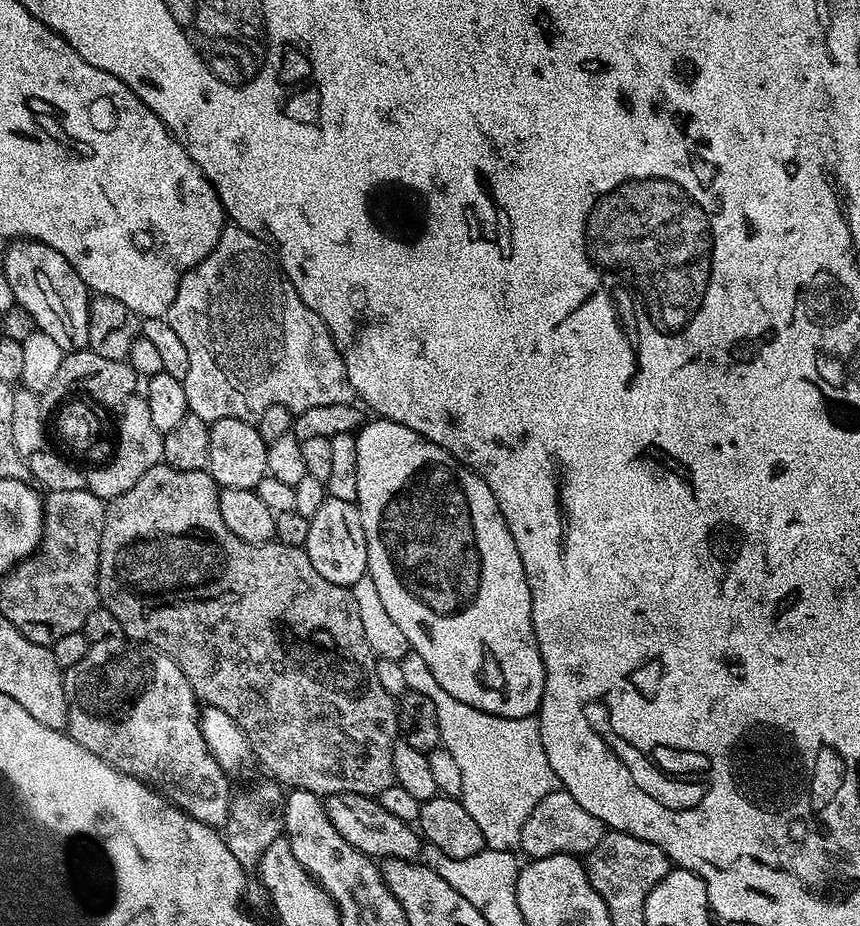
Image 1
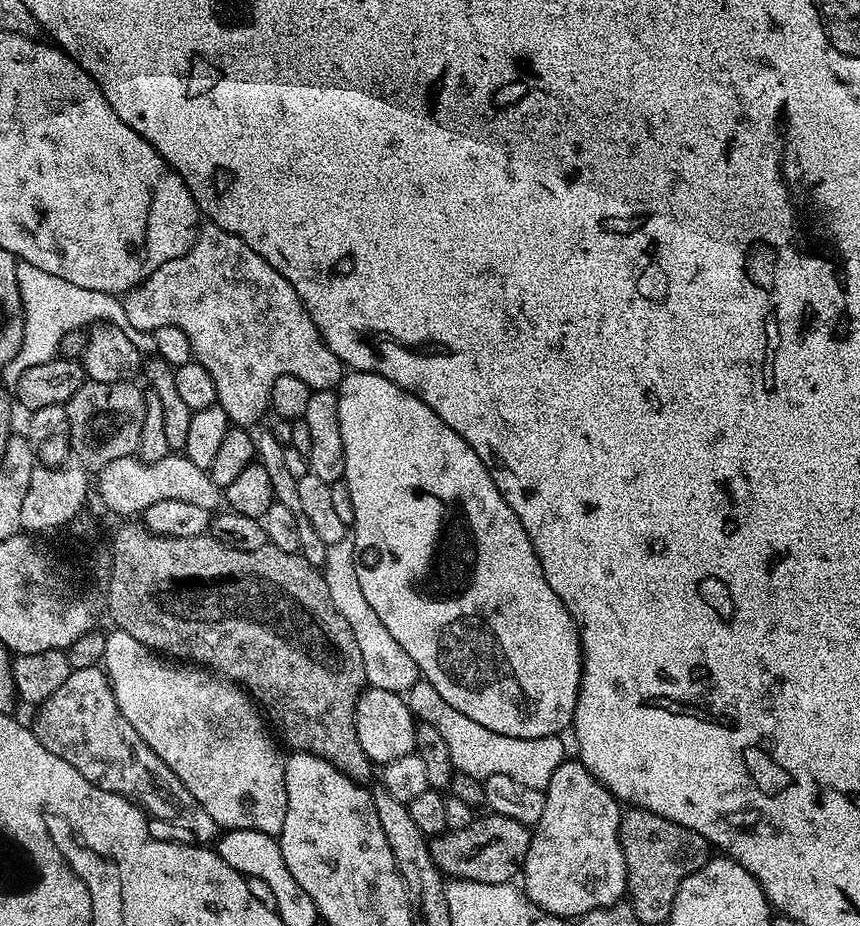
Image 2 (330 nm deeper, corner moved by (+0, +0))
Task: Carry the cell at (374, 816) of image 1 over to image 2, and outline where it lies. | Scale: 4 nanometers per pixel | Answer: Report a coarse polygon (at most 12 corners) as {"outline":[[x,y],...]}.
{"outline":[[477,815],[431,837],[445,877],[506,884],[521,875],[529,825]]}

